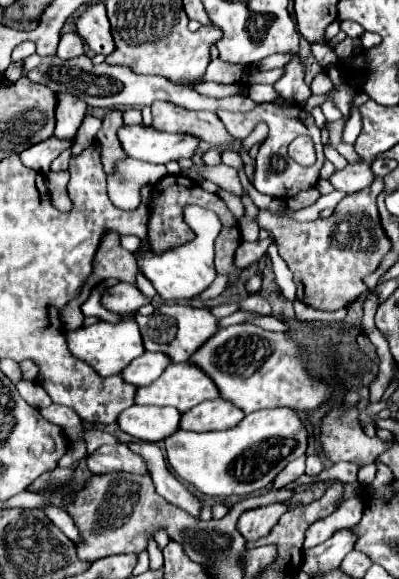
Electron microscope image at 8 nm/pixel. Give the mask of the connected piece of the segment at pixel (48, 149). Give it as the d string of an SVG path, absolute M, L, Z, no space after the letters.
M51 137L43 143L37 143L35 147L29 147L27 151L21 153L21 163L29 169L47 173L49 165L53 159L57 159L65 149L71 149L73 141L71 139L59 139L59 137Z

